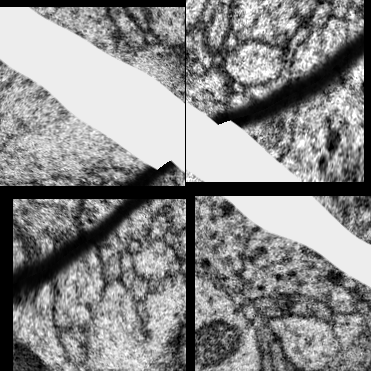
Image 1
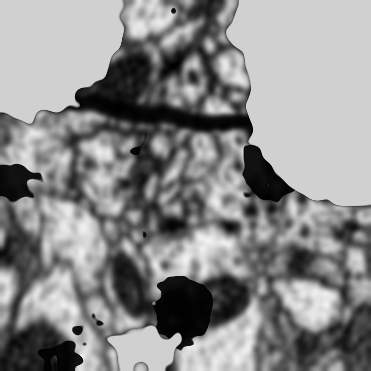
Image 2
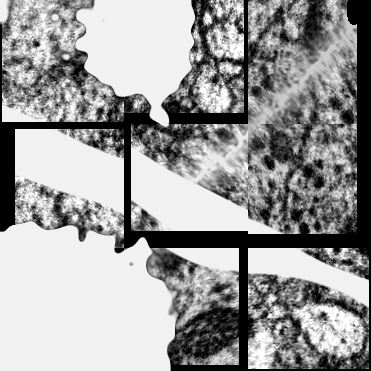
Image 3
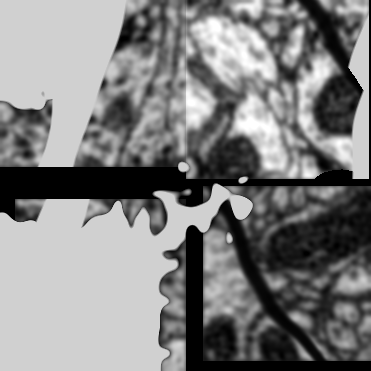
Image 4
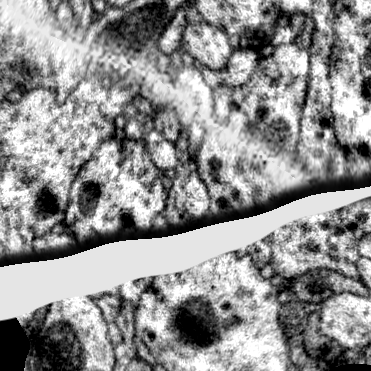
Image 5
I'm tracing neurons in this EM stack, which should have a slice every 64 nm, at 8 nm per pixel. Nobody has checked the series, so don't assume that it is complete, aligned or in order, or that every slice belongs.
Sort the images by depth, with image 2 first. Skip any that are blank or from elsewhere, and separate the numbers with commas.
2, 3, 1, 5, 4

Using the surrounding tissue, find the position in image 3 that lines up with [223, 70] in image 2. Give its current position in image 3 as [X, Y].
[219, 44]

